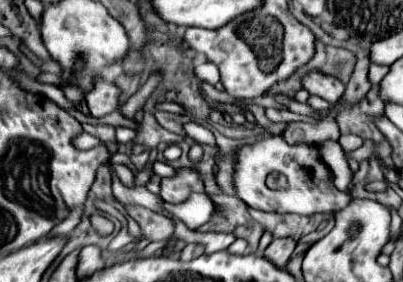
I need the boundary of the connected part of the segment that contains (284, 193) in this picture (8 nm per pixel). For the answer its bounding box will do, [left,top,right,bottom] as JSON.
[232,135,350,215]

